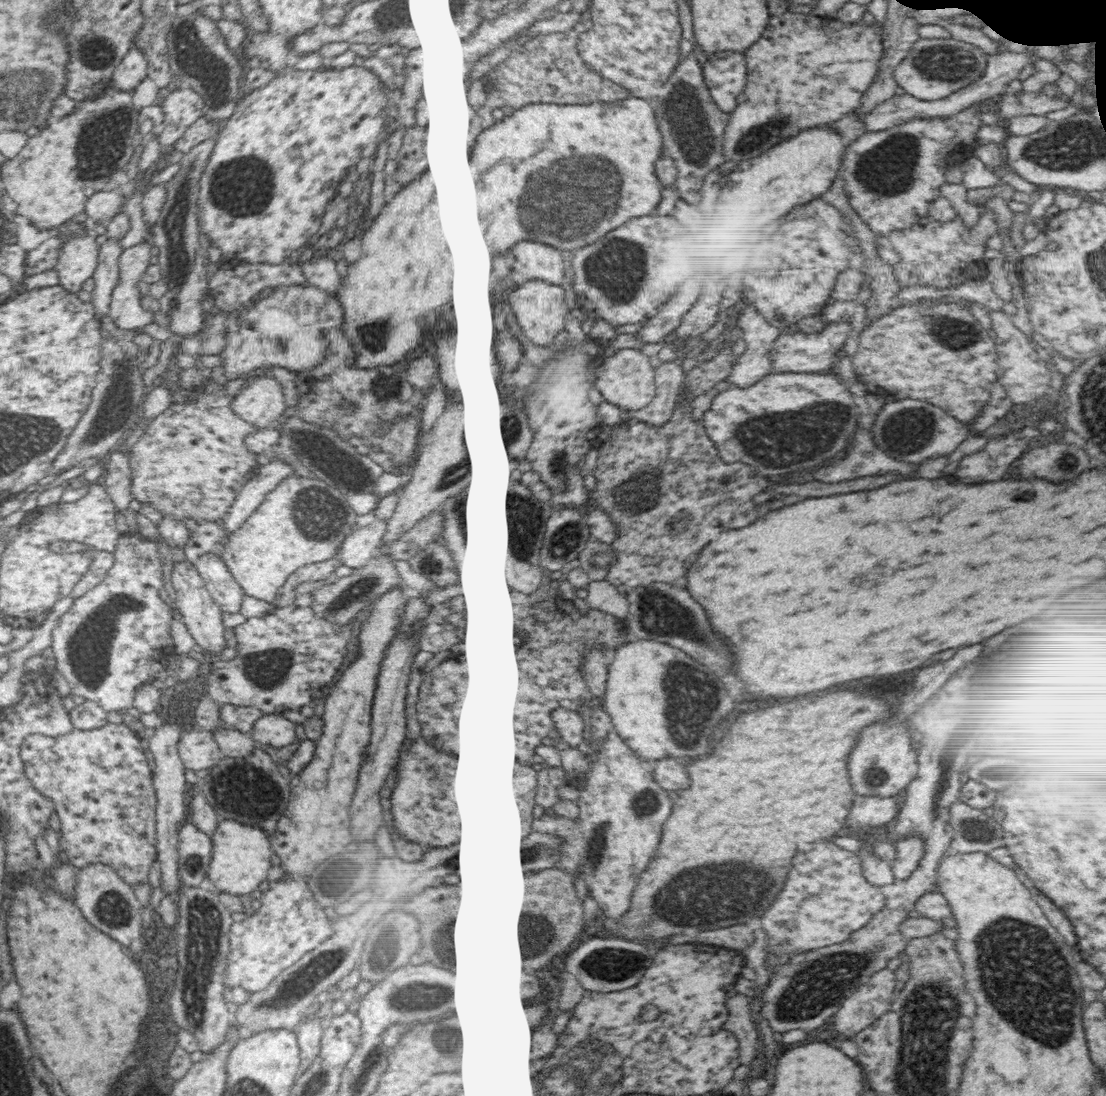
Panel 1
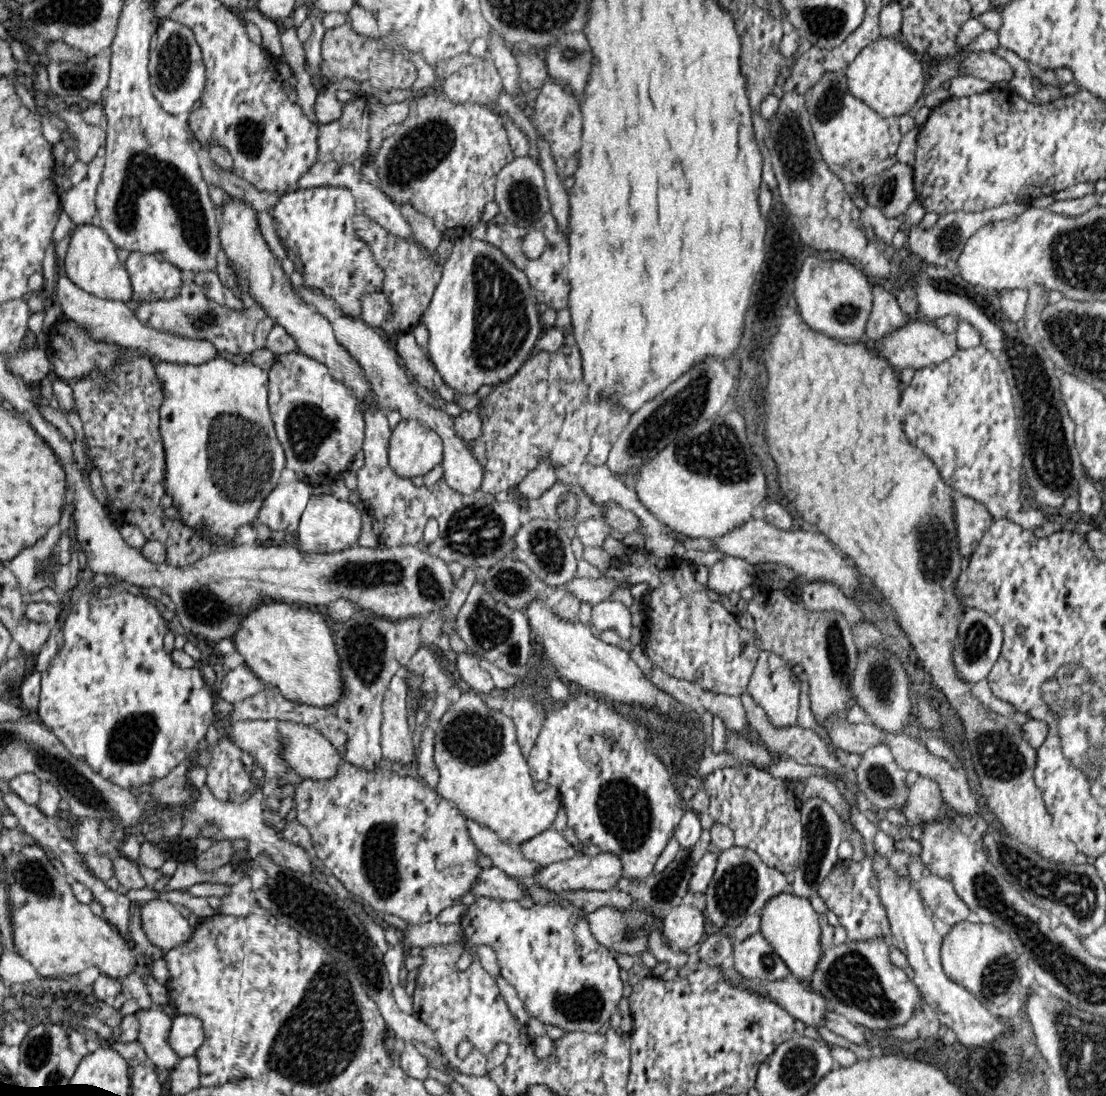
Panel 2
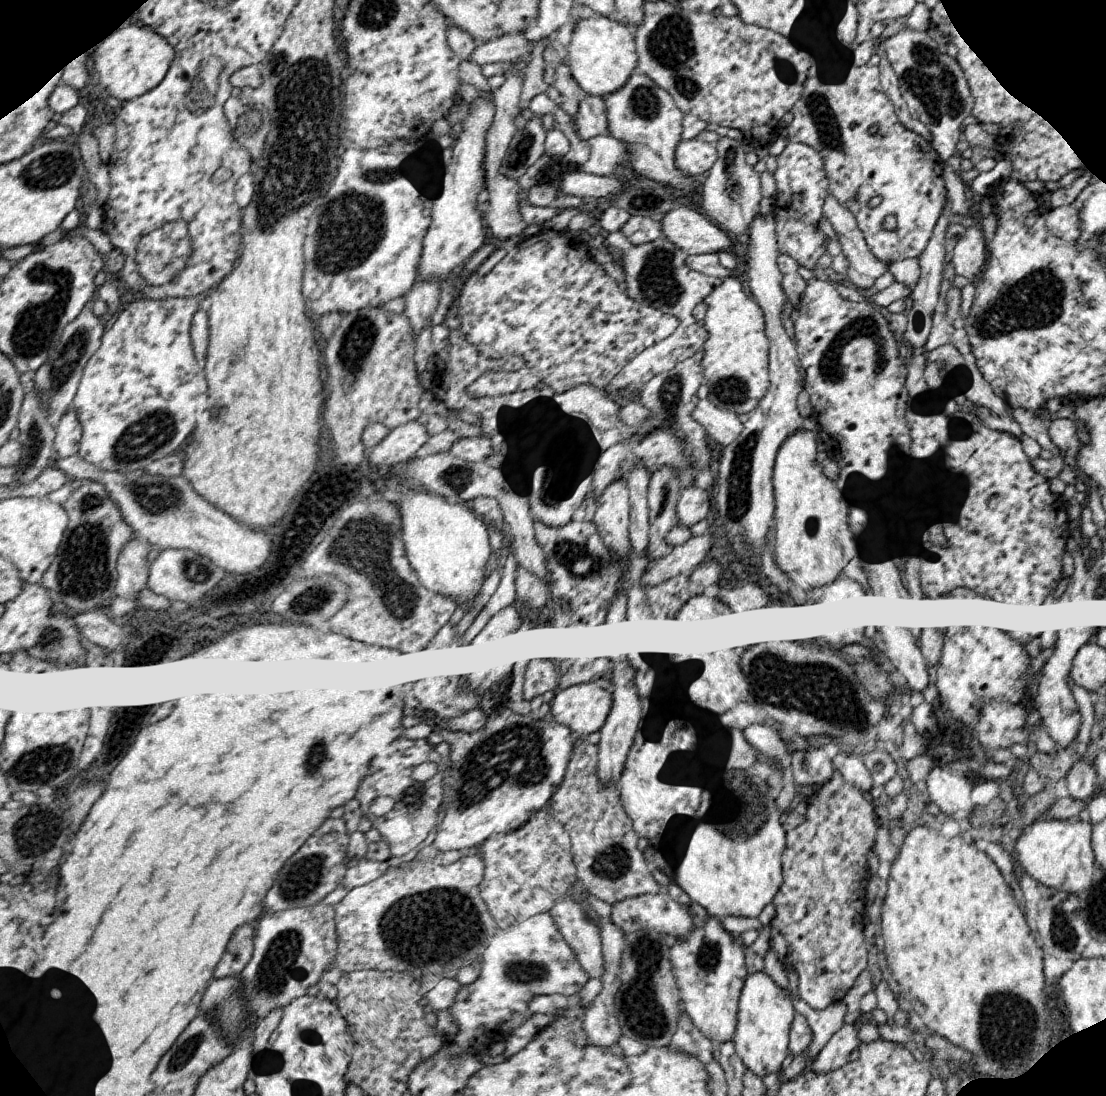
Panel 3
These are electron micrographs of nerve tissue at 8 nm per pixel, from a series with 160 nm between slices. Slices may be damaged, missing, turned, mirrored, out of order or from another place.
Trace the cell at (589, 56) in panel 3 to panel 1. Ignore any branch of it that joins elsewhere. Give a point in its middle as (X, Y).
(240, 857)

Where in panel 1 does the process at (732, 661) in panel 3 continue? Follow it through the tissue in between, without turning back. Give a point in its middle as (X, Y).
(543, 311)

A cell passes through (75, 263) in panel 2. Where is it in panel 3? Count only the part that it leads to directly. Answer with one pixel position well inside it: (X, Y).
(760, 1042)

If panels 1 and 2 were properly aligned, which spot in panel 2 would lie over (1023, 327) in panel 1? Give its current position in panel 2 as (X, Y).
(442, 70)

